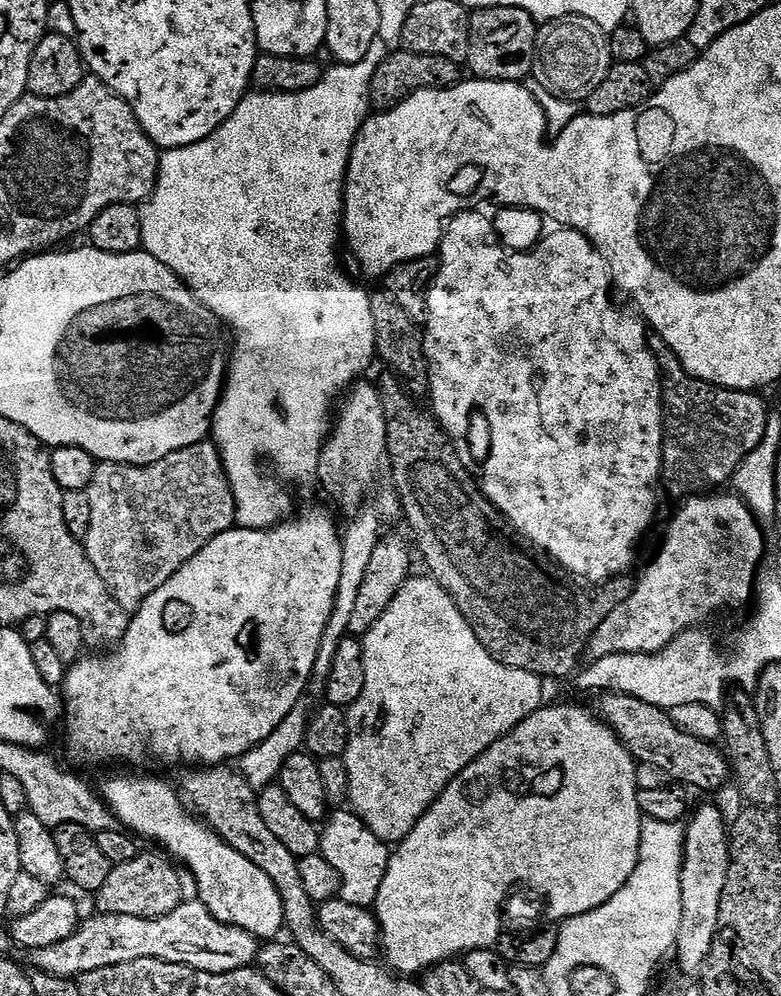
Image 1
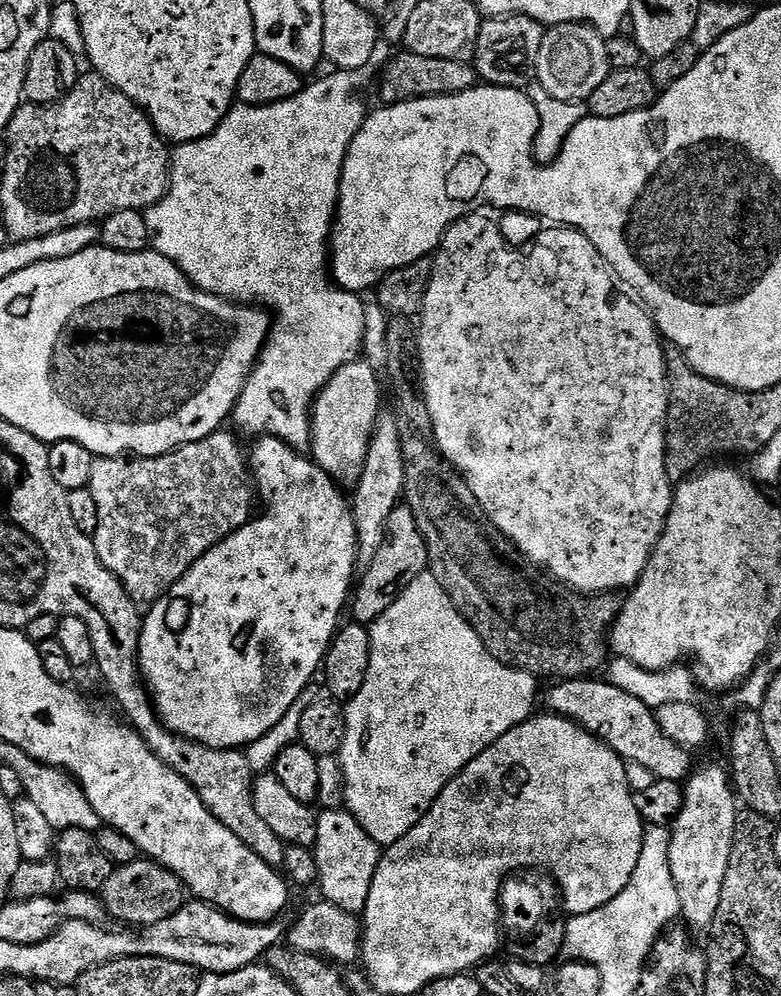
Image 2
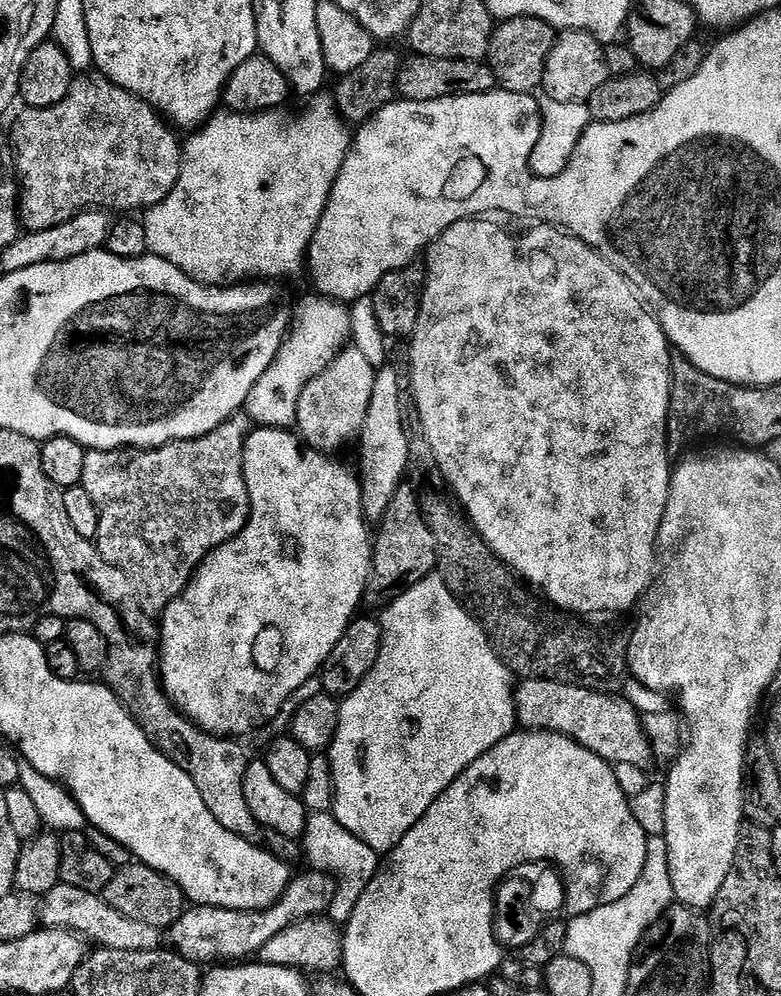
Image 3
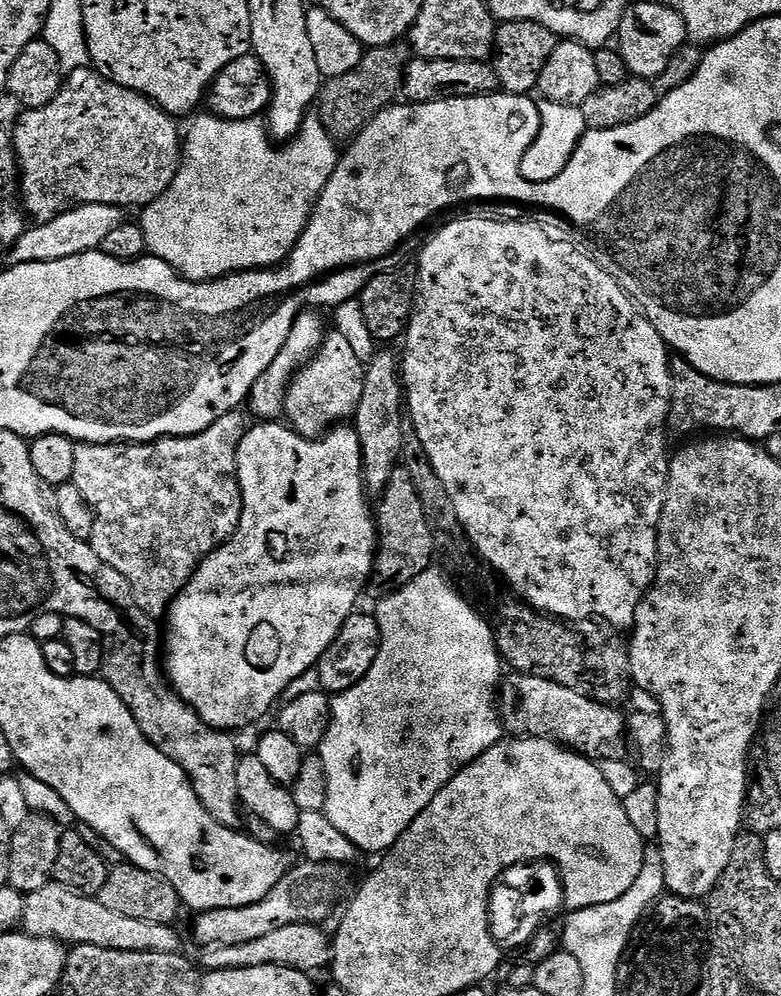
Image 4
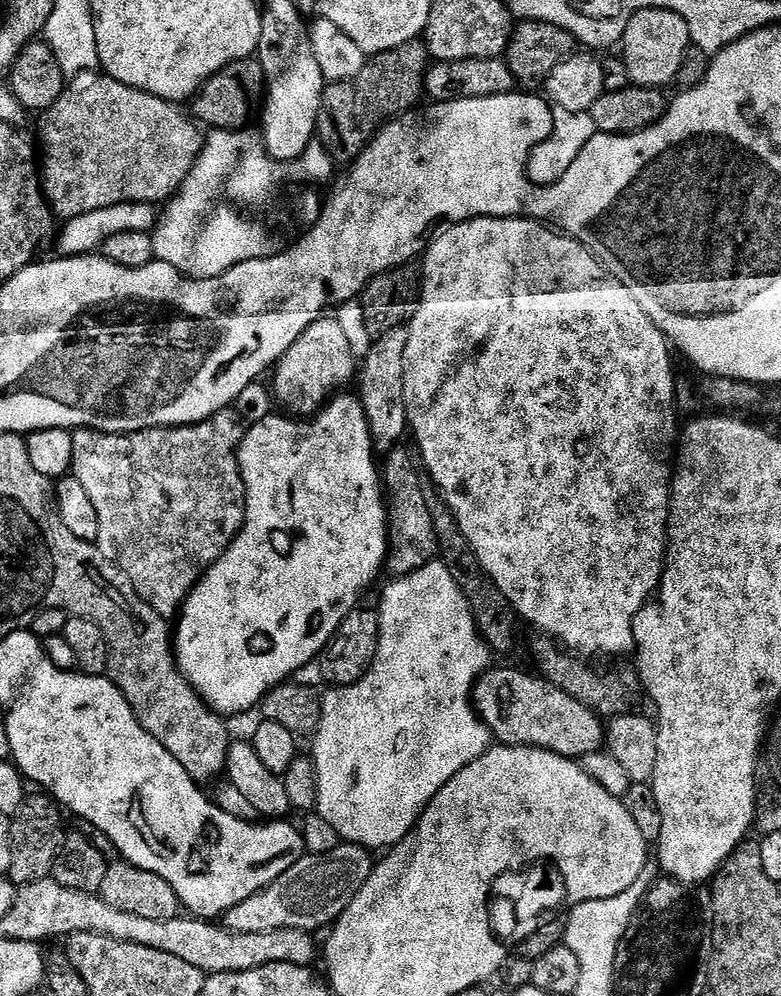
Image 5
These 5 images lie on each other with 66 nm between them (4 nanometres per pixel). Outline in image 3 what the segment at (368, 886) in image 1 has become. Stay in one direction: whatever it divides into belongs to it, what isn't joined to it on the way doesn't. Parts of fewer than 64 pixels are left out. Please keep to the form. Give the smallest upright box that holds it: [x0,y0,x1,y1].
[302,812,380,925]

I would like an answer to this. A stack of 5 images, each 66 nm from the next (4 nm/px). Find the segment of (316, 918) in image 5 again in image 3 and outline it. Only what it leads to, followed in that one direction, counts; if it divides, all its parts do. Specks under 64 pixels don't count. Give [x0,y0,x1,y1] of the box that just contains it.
[170,870,333,962]

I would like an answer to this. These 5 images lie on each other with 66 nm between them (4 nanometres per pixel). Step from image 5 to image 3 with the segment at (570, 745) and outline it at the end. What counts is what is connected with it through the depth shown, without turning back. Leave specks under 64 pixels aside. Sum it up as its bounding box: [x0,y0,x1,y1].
[516,679,654,769]

